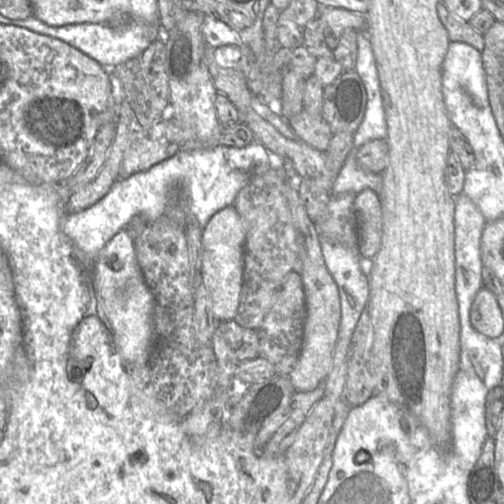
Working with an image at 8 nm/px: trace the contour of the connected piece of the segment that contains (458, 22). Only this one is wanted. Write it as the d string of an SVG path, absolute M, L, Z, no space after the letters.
M443 1L437 4L437 13L447 30L450 41L464 42L480 52L483 50L485 46L483 34L475 30L468 22L455 17Z

